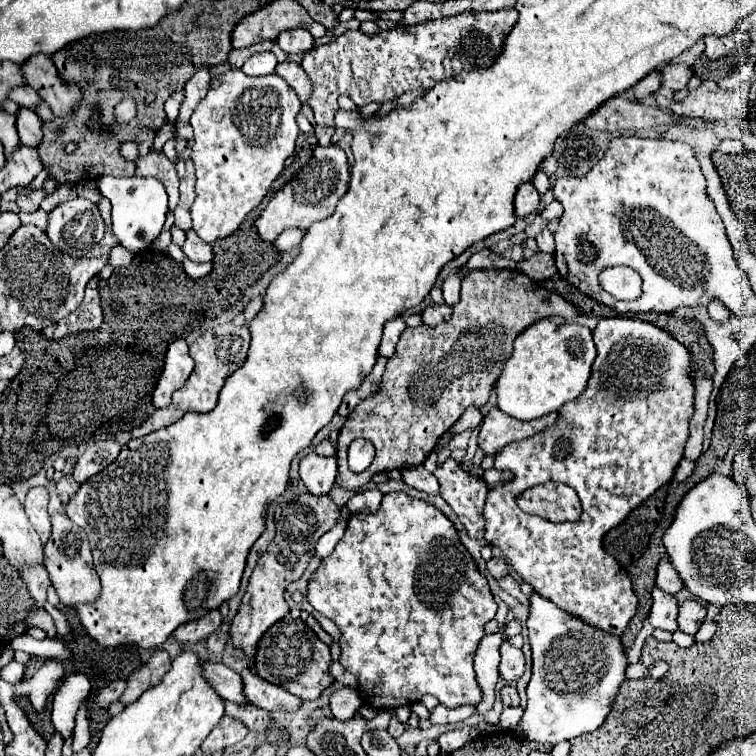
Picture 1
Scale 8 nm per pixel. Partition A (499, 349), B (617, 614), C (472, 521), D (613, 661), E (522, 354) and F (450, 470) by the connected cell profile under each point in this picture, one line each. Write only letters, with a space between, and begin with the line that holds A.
A
B
C F
D
E

